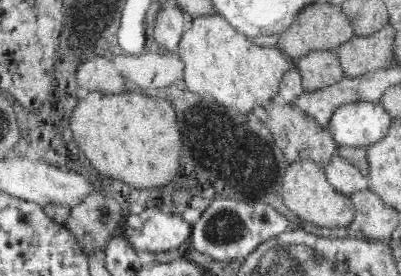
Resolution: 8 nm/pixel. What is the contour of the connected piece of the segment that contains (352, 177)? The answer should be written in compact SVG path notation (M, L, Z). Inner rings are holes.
M335 156L325 170L332 187L343 194L351 195L369 187L367 176L364 176L356 166L352 166L346 158Z

